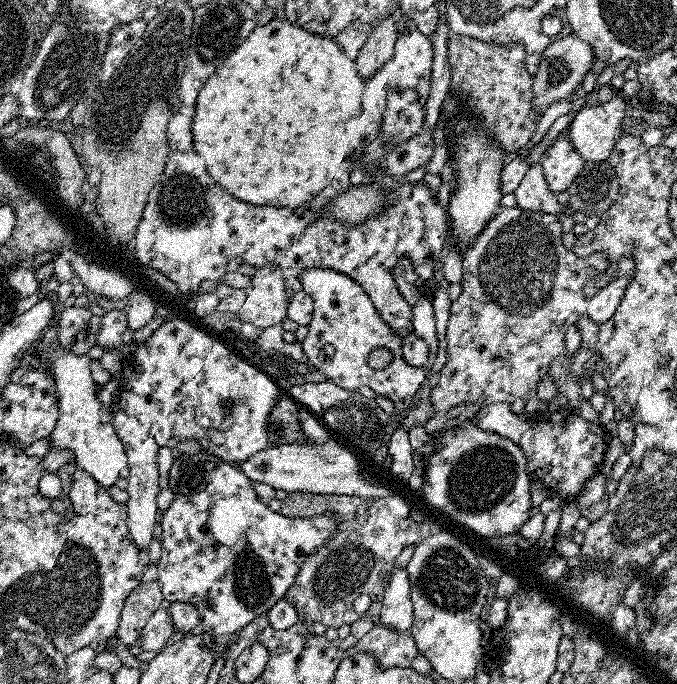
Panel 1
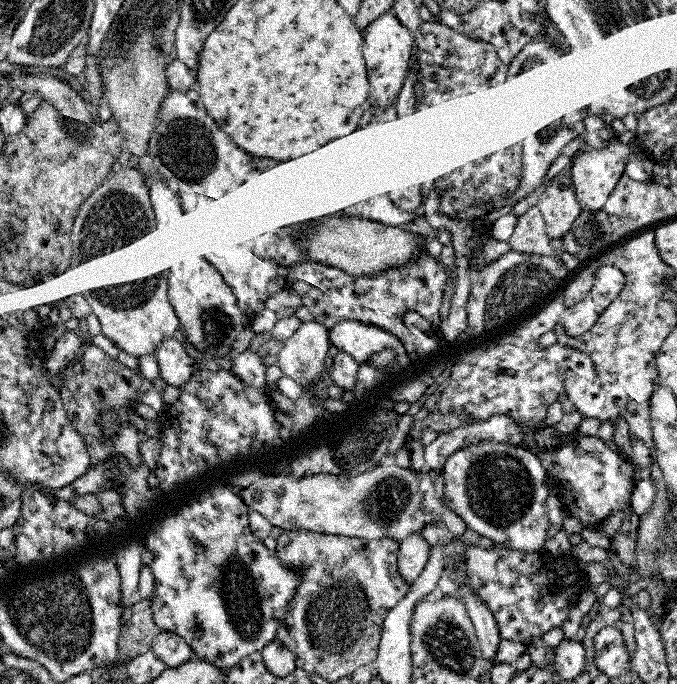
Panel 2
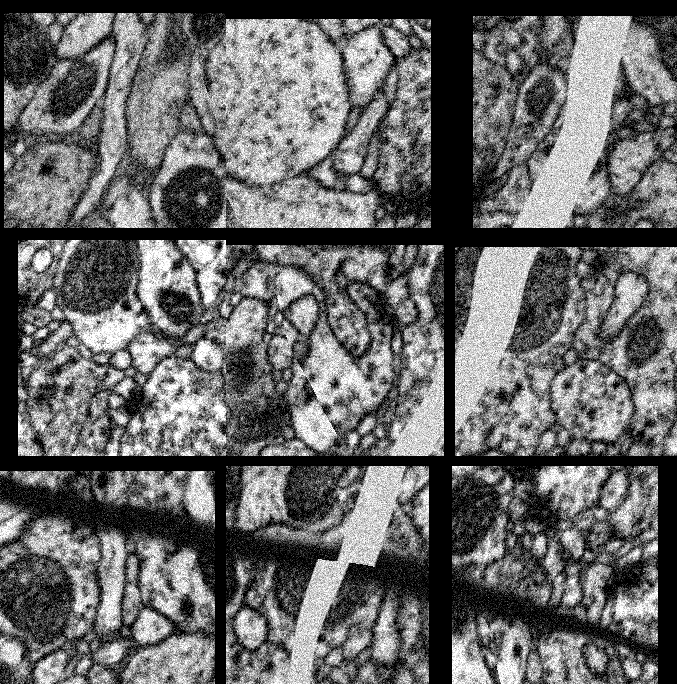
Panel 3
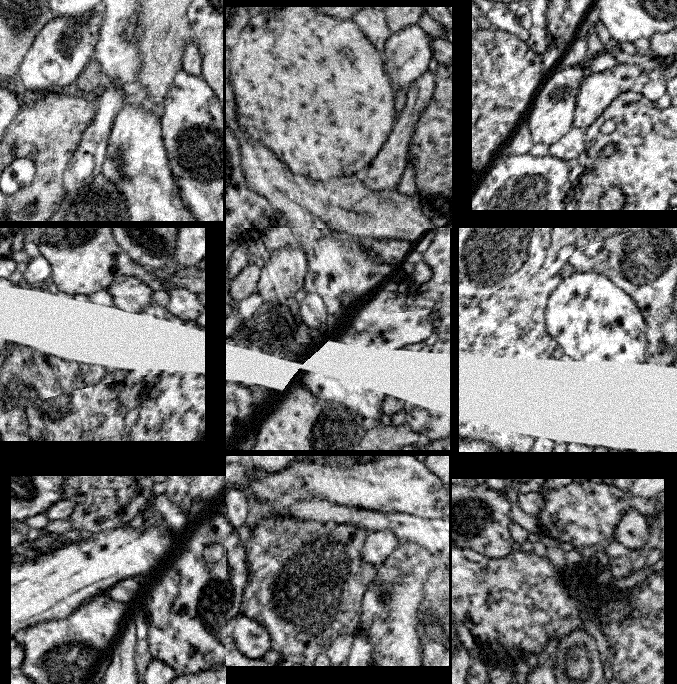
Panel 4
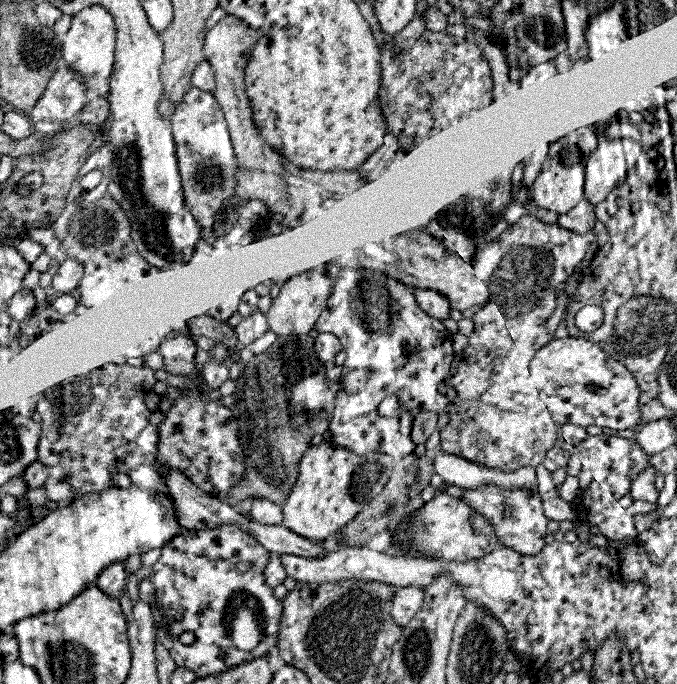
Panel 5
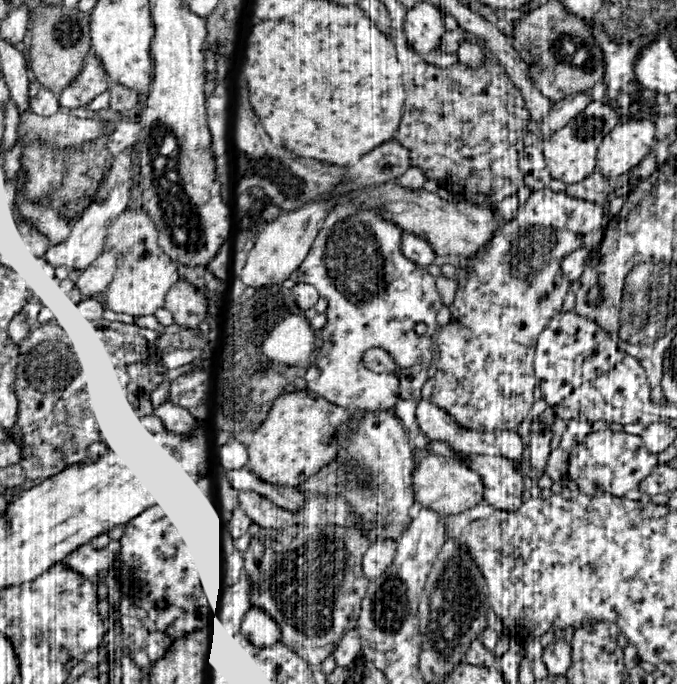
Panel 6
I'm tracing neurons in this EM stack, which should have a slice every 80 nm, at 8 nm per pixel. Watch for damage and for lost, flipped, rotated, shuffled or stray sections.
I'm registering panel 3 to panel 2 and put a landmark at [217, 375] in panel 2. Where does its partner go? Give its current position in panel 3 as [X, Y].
[182, 359]

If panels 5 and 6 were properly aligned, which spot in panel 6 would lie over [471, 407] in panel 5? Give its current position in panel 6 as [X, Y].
[459, 366]

